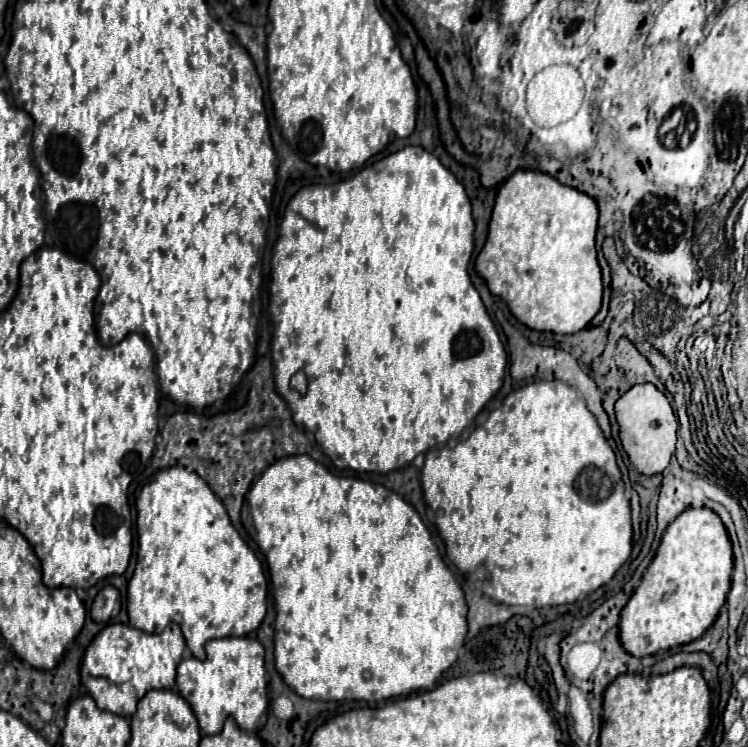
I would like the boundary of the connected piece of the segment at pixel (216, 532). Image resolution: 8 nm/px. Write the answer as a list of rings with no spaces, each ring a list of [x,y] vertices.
[[[175,465],[175,467],[167,467],[161,469],[155,479],[143,487],[139,499],[137,499],[137,533],[139,533],[139,553],[137,553],[137,567],[133,571],[133,577],[129,581],[129,589],[127,589],[127,613],[129,613],[129,623],[135,629],[141,629],[145,633],[161,633],[169,623],[177,623],[183,631],[183,637],[187,641],[187,647],[191,649],[191,653],[197,659],[205,659],[205,643],[209,639],[217,639],[217,637],[241,637],[247,635],[251,631],[255,631],[267,611],[267,579],[263,575],[263,567],[261,561],[257,559],[257,555],[247,547],[247,543],[239,537],[239,533],[233,529],[229,515],[221,503],[221,499],[209,489],[209,485],[193,471],[187,471],[183,465]]]

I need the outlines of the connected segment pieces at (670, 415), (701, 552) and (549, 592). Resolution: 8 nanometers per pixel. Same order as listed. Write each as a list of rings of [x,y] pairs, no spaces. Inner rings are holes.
[[[651,383],[633,385],[617,399],[615,417],[619,423],[619,439],[631,465],[643,475],[661,473],[669,465],[677,441],[677,419],[667,397]]]
[[[707,507],[685,509],[665,529],[653,561],[621,611],[619,641],[623,649],[633,657],[647,657],[701,637],[725,603],[731,571],[731,541],[719,515]]]
[[[535,380],[525,387],[519,387],[511,391],[501,407],[493,409],[487,415],[487,421],[471,431],[471,435],[465,441],[459,441],[453,449],[451,447],[437,447],[429,449],[425,455],[425,465],[421,469],[421,487],[423,497],[427,505],[435,513],[435,525],[439,529],[439,535],[445,541],[447,557],[455,563],[455,567],[461,573],[469,573],[473,579],[473,585],[483,591],[489,599],[497,599],[499,603],[507,605],[527,605],[527,607],[547,607],[547,605],[563,605],[573,603],[581,595],[593,593],[619,571],[619,567],[629,559],[631,555],[631,507],[629,499],[623,493],[623,479],[621,471],[615,463],[615,453],[605,441],[593,413],[589,413],[583,397],[569,387],[563,381]]]

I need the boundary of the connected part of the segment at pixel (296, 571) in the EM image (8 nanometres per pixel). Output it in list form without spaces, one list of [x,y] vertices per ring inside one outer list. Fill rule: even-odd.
[[[291,455],[277,459],[269,465],[263,475],[251,485],[247,493],[255,541],[265,555],[273,585],[276,617],[274,634],[274,661],[283,681],[293,687],[305,699],[321,701],[343,701],[343,699],[363,699],[363,701],[385,701],[389,697],[407,695],[411,691],[431,689],[445,669],[457,661],[457,653],[467,635],[467,603],[461,587],[453,579],[451,571],[443,560],[430,531],[421,517],[403,497],[371,481],[336,475],[327,471],[321,463],[313,461],[309,455]]]

